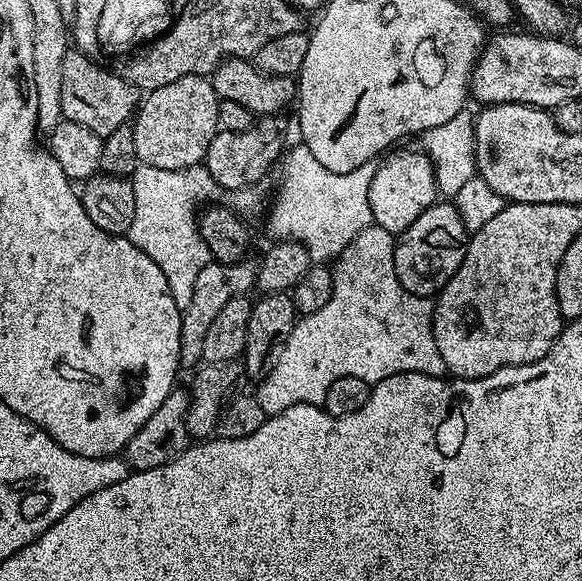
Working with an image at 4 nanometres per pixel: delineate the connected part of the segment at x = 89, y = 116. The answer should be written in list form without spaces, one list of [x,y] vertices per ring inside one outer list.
[[[77,48],[67,49],[60,80],[60,106],[65,121],[84,124],[84,128],[92,128],[103,139],[133,119],[140,105],[140,91],[121,73],[113,74],[94,62],[97,61],[91,55]]]

